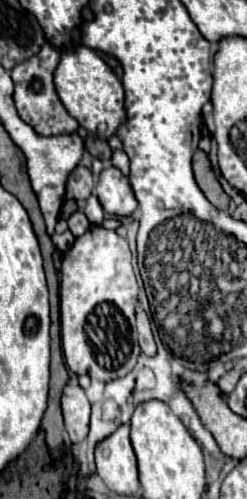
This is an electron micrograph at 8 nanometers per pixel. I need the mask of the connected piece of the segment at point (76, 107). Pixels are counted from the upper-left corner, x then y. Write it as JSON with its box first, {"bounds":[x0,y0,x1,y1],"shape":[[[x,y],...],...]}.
{"bounds":[54,45,126,137],"shape":[[[78,45],[72,51],[64,51],[54,71],[54,83],[60,101],[86,131],[98,137],[110,137],[116,133],[118,125],[126,121],[124,87],[112,69],[92,49]]]}

